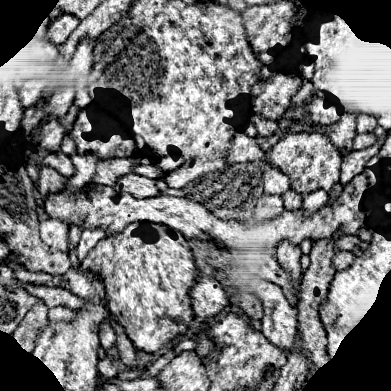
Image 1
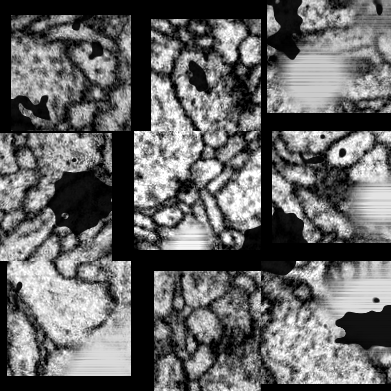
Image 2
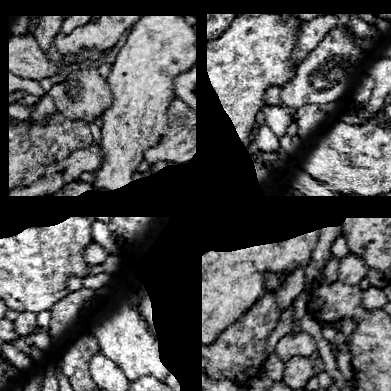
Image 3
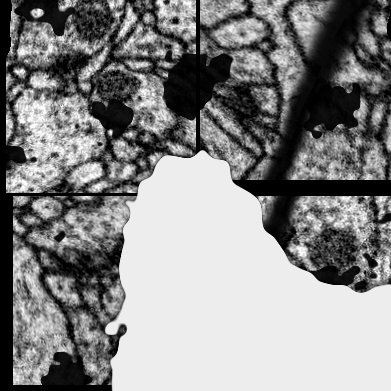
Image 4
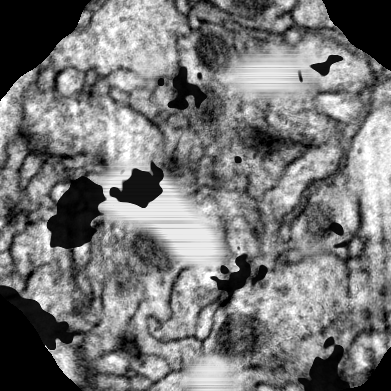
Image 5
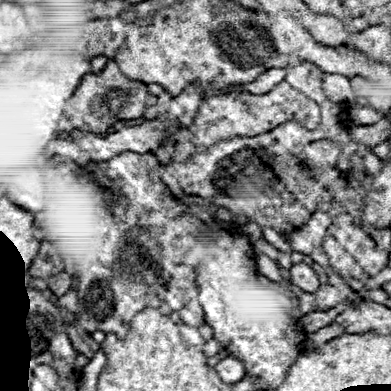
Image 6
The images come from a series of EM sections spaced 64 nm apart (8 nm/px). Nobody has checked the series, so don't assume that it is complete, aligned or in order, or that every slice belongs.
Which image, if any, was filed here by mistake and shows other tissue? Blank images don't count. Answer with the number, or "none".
1

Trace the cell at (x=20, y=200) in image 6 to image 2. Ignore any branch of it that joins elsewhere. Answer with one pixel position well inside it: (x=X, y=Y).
(x=350, y=149)

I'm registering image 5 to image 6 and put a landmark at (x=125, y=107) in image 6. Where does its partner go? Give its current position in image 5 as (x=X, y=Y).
(x=310, y=221)

